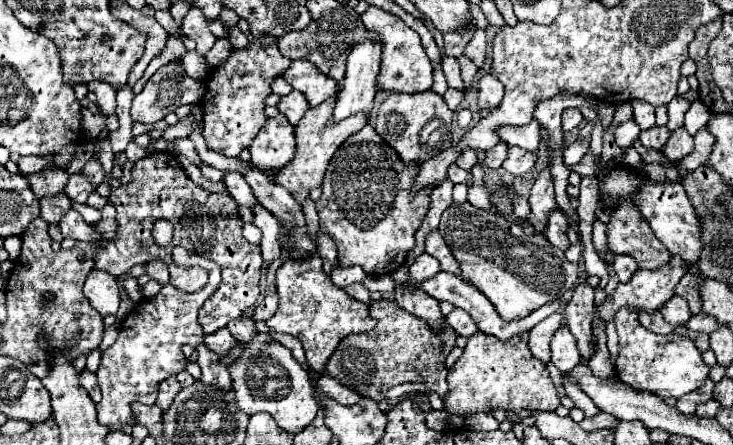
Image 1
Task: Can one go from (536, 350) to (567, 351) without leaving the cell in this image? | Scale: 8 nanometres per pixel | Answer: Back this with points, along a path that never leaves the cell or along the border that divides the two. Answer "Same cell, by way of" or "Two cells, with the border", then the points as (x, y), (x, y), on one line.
Two cells, with the border (550, 361), (550, 343), (553, 339), (554, 333), (562, 326), (563, 322)

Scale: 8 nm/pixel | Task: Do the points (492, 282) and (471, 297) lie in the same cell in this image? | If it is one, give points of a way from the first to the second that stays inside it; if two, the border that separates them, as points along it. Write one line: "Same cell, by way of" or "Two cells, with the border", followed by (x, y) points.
Two cells, with the border (460, 273), (465, 280), (476, 286), (491, 301), (491, 304), (493, 304), (495, 310), (497, 310), (499, 316), (504, 321), (522, 320), (542, 306)

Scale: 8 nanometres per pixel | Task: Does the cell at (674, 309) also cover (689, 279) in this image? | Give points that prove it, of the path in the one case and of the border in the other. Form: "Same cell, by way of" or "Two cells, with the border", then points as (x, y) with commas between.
Two cells, with the border (674, 295), (684, 298), (687, 301), (688, 309), (691, 310), (691, 314), (694, 315)

